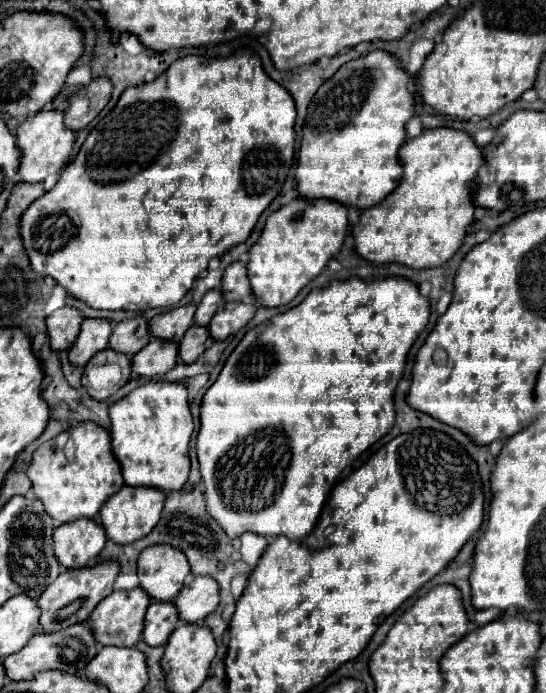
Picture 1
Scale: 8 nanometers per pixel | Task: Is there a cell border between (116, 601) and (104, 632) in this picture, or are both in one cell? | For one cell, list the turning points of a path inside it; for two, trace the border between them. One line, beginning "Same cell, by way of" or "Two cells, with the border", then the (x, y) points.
Same cell, by way of (103, 615)

